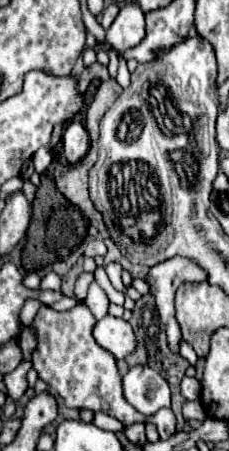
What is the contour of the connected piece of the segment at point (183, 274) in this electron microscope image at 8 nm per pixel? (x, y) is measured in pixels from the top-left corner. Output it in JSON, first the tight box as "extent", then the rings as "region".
{"extent":[147,257,207,351],"region":[[[173,257],[167,259],[155,267],[151,267],[147,281],[151,287],[151,293],[157,299],[157,311],[159,317],[167,329],[167,339],[173,351],[177,351],[179,347],[179,339],[181,339],[181,331],[179,331],[179,323],[175,319],[175,305],[173,305],[173,295],[177,291],[177,287],[185,281],[205,281],[207,273],[195,265],[195,261],[187,259],[187,257]]]}

